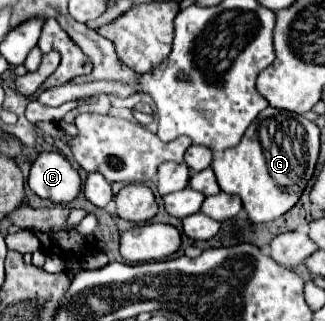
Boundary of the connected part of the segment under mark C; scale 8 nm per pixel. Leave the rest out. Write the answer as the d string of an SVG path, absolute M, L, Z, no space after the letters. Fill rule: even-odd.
M41 152L29 172L29 188L53 204L69 204L81 190L77 170L61 152Z

